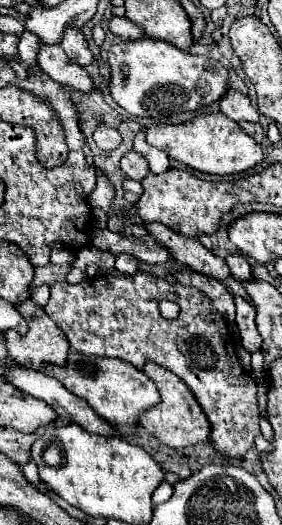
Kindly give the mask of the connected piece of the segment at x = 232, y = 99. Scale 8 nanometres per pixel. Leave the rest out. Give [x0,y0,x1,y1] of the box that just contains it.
[219,89,257,123]

